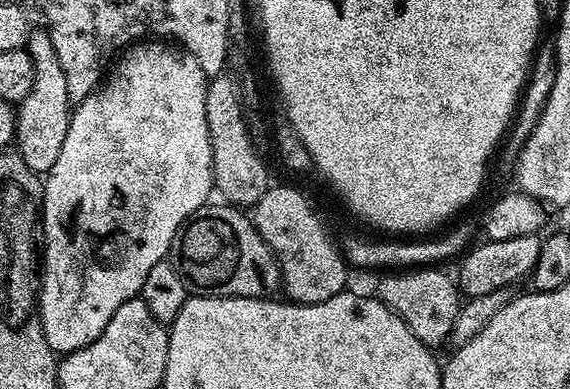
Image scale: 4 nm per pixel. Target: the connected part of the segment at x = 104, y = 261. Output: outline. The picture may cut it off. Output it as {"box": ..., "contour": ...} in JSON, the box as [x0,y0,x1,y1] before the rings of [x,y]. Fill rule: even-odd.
{"box":[40,38,215,354],"contour":[[[150,38],[145,42],[129,45],[117,57],[113,68],[93,92],[89,92],[85,98],[77,101],[76,107],[70,114],[68,134],[64,134],[64,146],[60,146],[60,158],[56,158],[56,166],[52,166],[52,170],[44,176],[40,221],[40,232],[44,237],[44,271],[40,276],[40,311],[44,338],[48,338],[48,346],[55,354],[75,352],[96,342],[96,338],[100,338],[112,314],[116,314],[116,310],[120,310],[124,302],[135,299],[141,293],[144,278],[148,278],[148,270],[152,270],[156,262],[167,259],[171,255],[174,240],[182,225],[196,210],[206,207],[215,191],[212,146],[208,134],[208,118],[204,114],[208,77],[204,74],[200,62],[196,62],[192,54],[188,54],[185,48],[173,42]]]}

